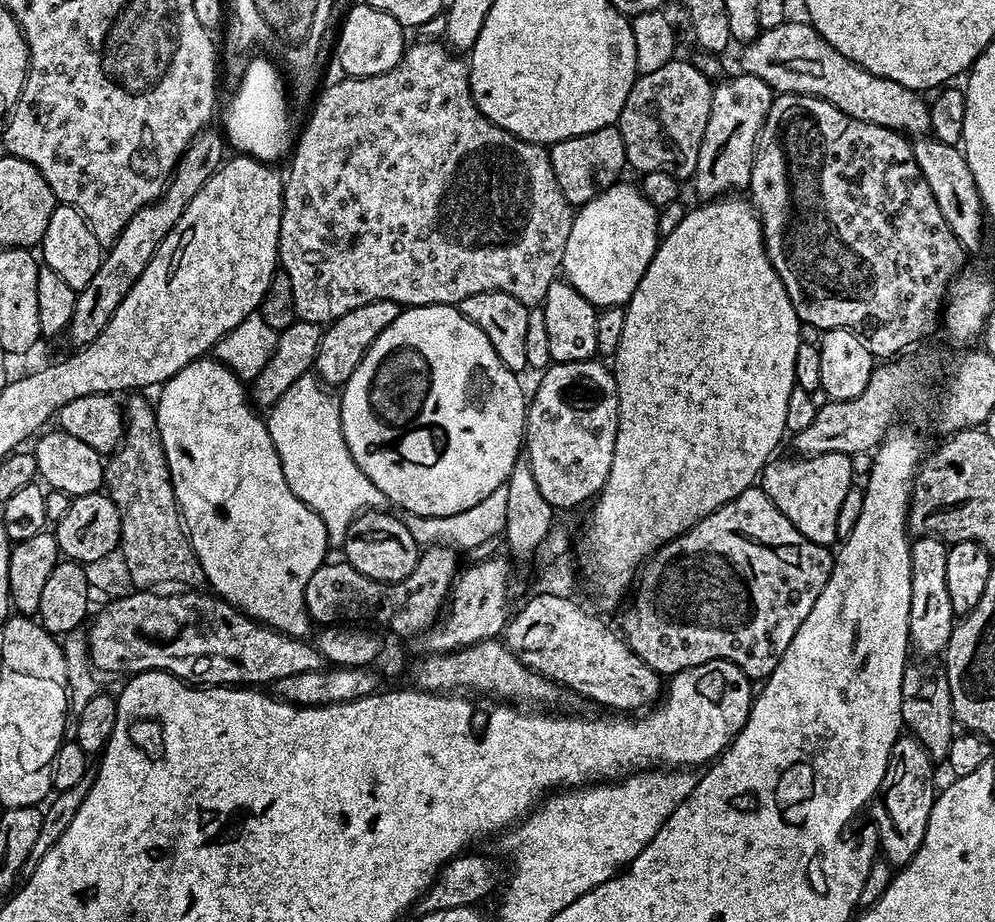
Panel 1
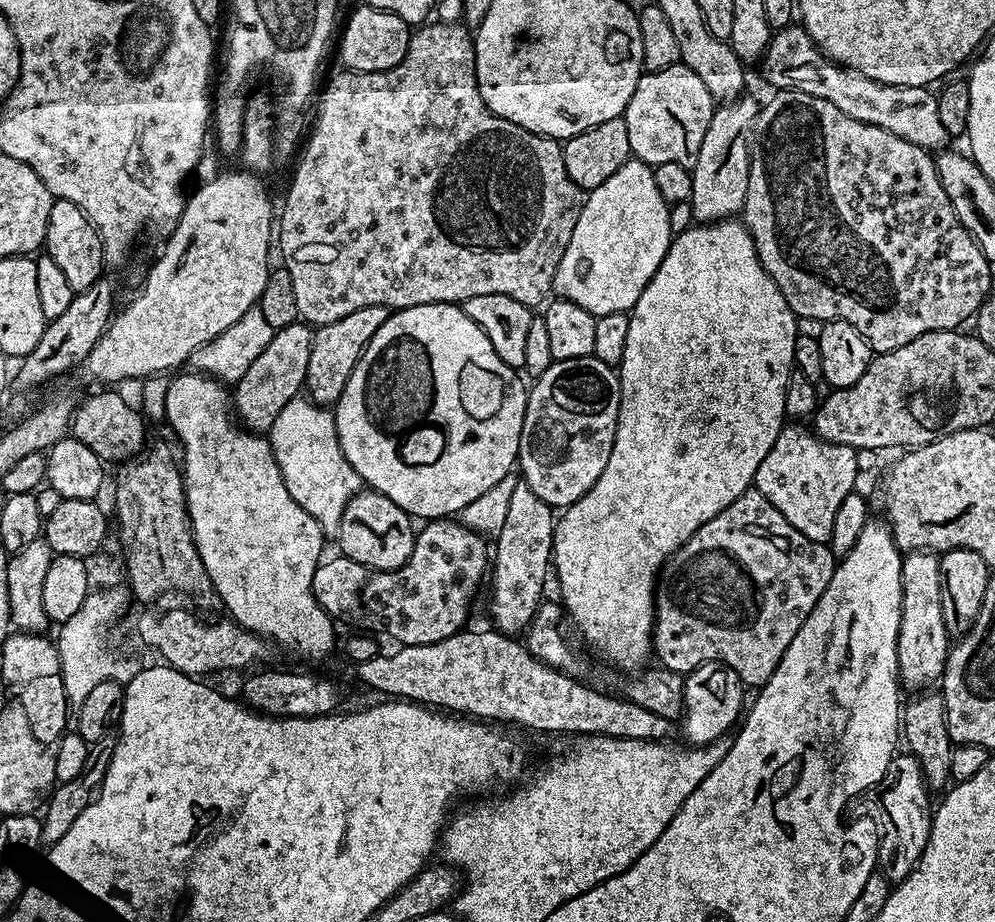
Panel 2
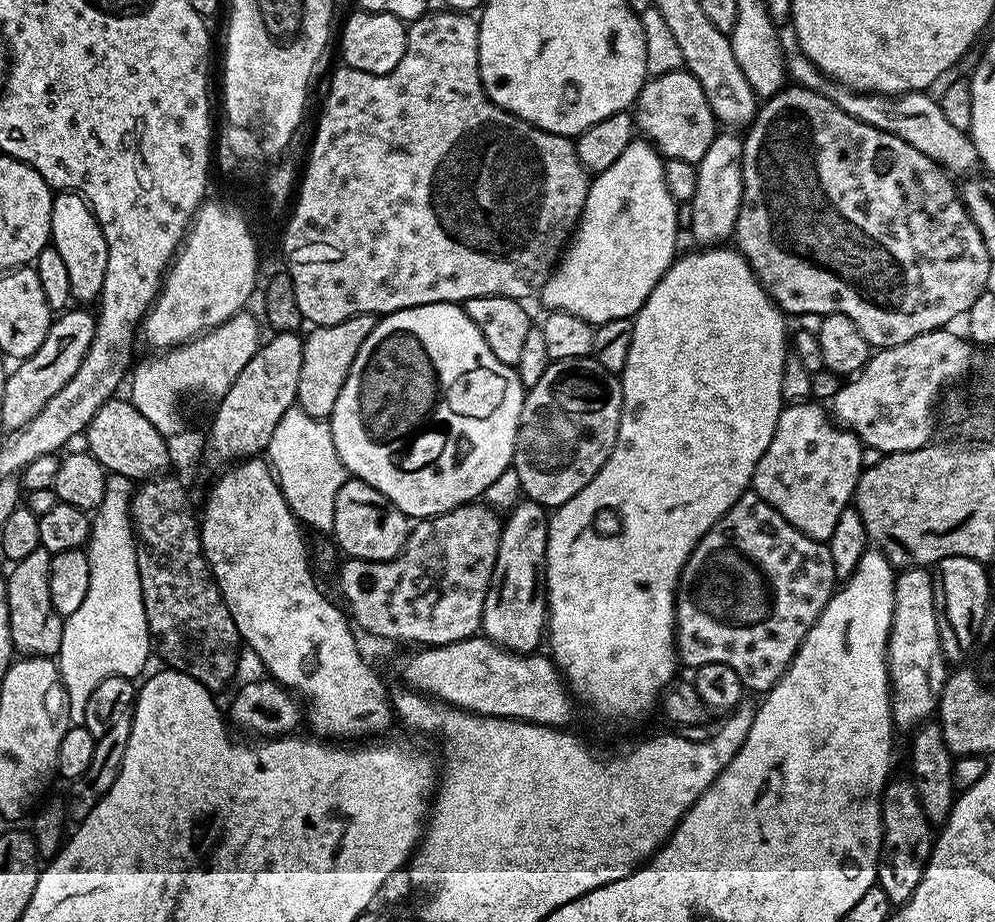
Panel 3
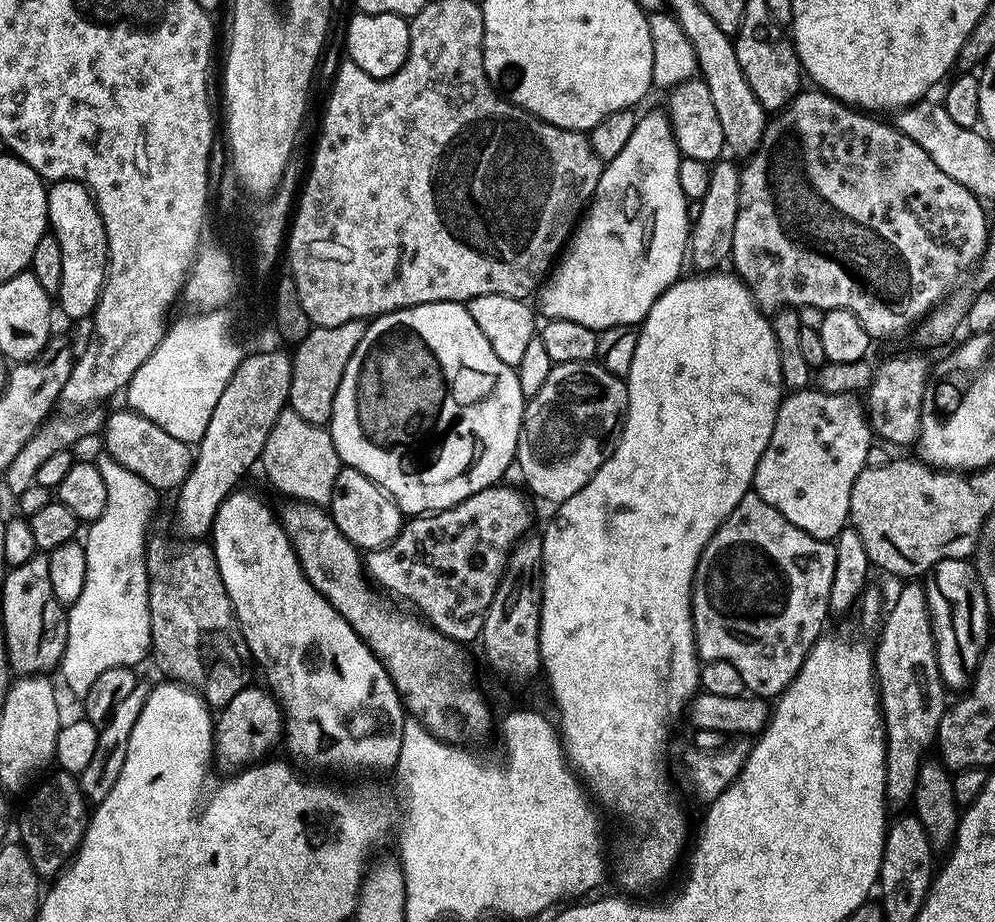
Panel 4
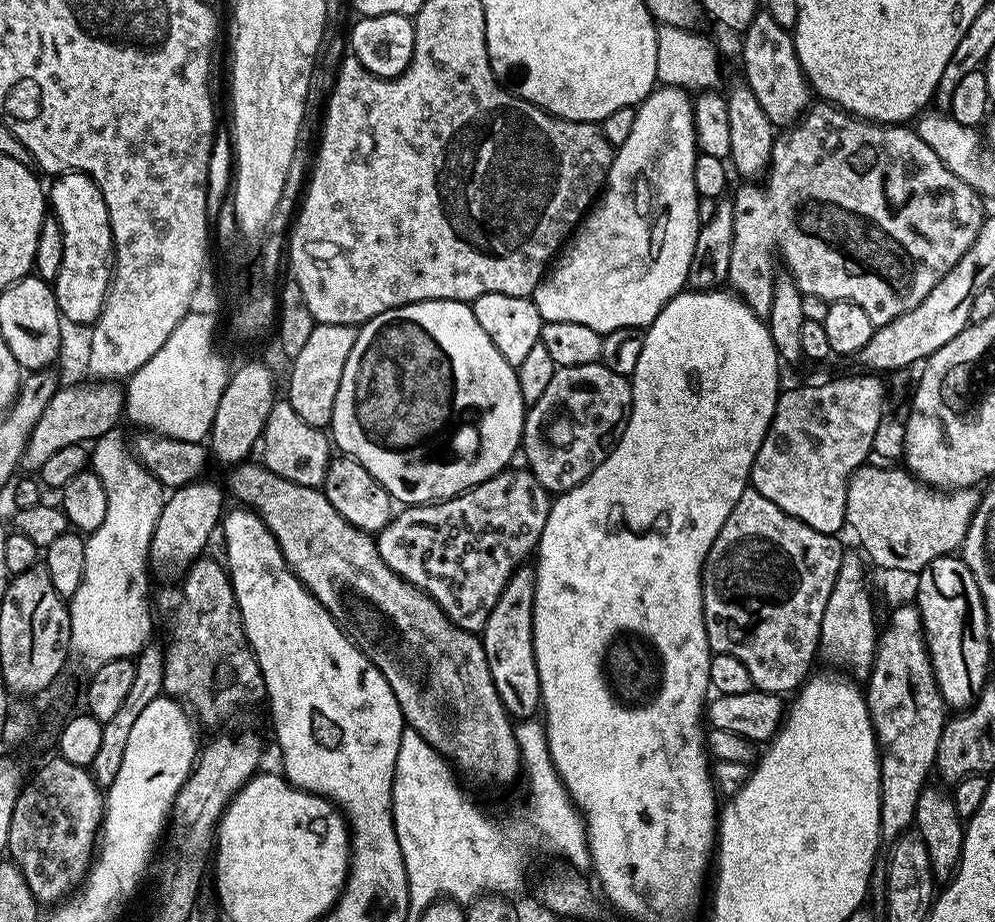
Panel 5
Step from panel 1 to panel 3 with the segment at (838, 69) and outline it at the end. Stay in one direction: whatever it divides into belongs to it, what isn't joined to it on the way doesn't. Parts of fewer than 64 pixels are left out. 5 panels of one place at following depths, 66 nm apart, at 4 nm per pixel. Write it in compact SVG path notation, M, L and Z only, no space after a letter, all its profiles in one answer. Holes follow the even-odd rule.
M793 51L786 60L786 67L793 85L809 88L812 92L821 92L826 98L830 98L846 114L858 118L858 122L866 122L886 134L894 134L902 138L902 142L910 142L914 150L922 150L926 158L930 158L935 164L947 170L949 173L968 172L972 167L977 167L978 157L976 147L972 144L972 137L968 132L958 130L958 126L950 126L946 114L942 114L942 106L935 95L923 92L901 92L899 96L881 96L878 92L858 92L837 84L835 80L829 80L810 58L806 58L803 52Z

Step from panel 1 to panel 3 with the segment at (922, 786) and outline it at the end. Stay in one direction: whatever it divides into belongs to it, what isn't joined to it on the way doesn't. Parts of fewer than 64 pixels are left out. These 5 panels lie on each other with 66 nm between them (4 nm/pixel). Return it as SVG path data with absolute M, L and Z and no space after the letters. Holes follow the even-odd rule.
M889 779L882 793L880 804L880 857L876 863L876 884L884 891L889 905L899 906L918 890L922 874L928 865L934 843L934 828L929 824L922 806L918 802L916 787L911 779Z

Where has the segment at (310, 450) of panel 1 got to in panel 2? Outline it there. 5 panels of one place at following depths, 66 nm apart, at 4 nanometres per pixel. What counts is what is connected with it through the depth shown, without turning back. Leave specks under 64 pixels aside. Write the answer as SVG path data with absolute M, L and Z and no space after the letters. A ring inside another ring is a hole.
M307 398L286 402L286 406L282 406L282 414L278 414L278 418L274 418L272 423L270 443L282 478L286 482L286 490L290 490L290 498L294 498L294 502L298 502L298 506L302 506L302 510L306 510L306 514L310 514L310 518L314 518L314 522L318 522L325 533L339 533L342 510L346 510L350 498L361 491L362 481L354 466L346 462L346 454L342 454L342 446L336 433L335 415L327 407L315 404Z

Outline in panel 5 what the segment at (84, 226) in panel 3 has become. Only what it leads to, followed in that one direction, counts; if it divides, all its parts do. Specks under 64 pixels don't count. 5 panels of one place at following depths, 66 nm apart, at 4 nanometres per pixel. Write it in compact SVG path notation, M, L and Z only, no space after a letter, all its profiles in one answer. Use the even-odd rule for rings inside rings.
M61 172L53 180L56 181L52 188L50 184L50 208L62 230L62 270L58 270L54 281L56 305L61 316L73 322L93 325L104 308L104 299L108 296L108 285L112 279L114 253L110 214L98 186L85 172Z

